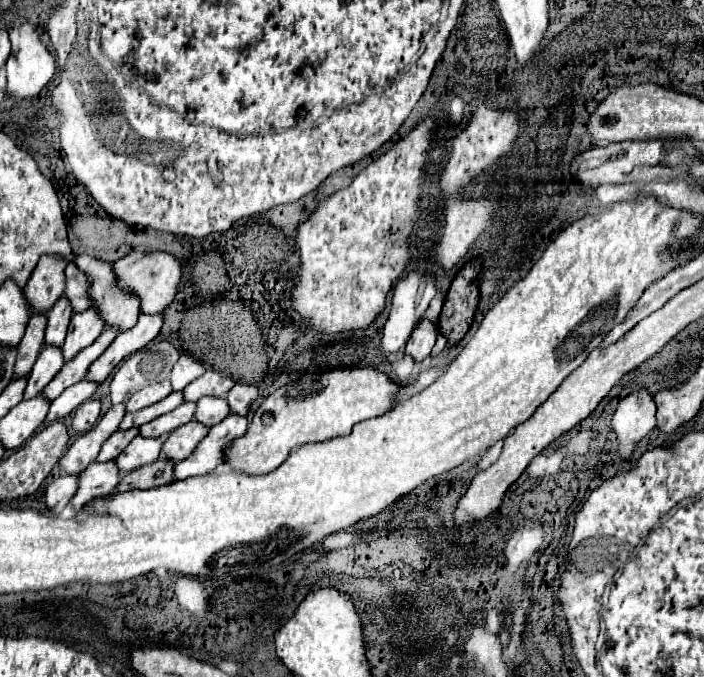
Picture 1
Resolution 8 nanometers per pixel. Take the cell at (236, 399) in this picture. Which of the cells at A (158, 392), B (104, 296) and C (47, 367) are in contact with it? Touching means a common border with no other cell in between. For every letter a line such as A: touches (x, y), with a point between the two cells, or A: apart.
A: apart
B: apart
C: apart

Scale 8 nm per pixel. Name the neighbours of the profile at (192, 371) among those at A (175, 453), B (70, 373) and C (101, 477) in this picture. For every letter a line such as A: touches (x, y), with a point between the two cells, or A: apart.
A: apart
B: apart
C: apart

